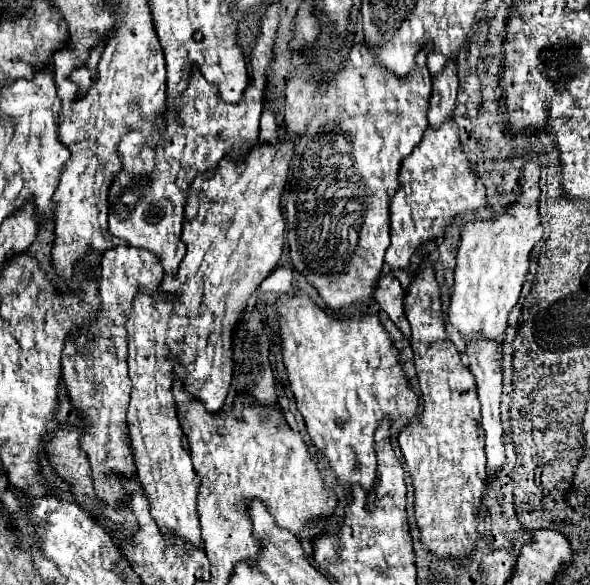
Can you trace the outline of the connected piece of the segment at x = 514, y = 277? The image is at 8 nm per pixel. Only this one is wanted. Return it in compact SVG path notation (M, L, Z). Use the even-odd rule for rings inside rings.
M540 160L524 162L520 174L522 176L518 184L522 194L510 202L504 214L494 220L468 222L460 232L462 242L456 256L458 264L454 274L454 292L448 320L454 328L458 328L468 344L478 332L502 344L504 330L508 326L508 314L518 302L522 286L526 282L530 250L542 238L542 224L538 214Z

